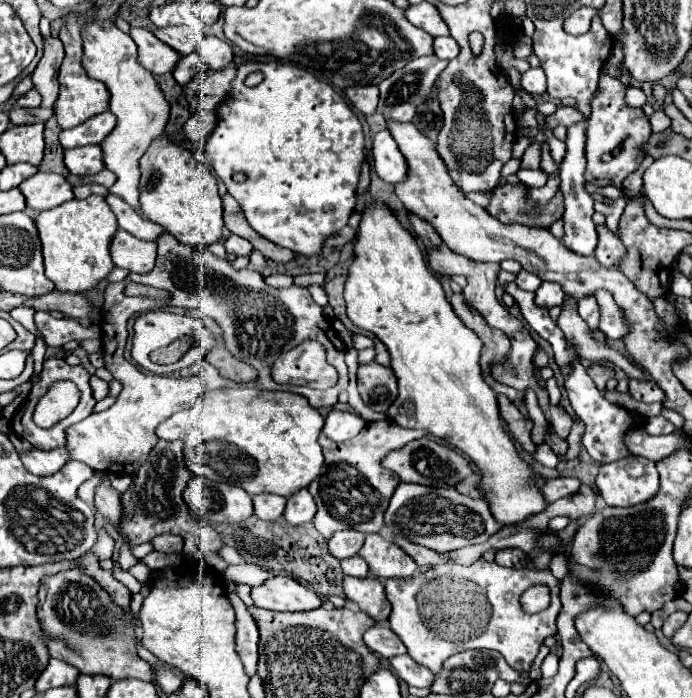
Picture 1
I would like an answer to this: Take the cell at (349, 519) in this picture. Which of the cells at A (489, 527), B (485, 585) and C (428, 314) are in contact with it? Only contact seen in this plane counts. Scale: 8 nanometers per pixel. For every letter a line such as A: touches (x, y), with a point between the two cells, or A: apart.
A: touches (387, 507)
B: apart
C: touches (408, 427)

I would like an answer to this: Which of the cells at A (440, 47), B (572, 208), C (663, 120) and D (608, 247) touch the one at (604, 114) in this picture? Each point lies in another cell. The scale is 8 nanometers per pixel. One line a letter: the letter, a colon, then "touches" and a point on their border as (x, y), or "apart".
A: apart
B: touches (584, 151)
C: touches (650, 125)
D: apart

